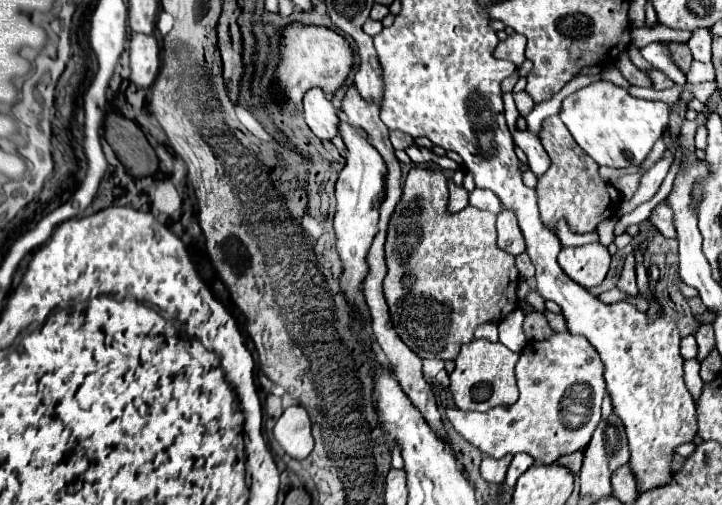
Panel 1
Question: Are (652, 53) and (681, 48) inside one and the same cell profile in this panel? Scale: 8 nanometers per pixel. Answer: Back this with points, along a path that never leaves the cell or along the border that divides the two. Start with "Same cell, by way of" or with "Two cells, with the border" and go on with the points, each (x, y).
Two cells, with the border (667, 44), (667, 46), (669, 46), (670, 57), (674, 60), (674, 63), (677, 64), (677, 66), (681, 68), (681, 70), (685, 74)

